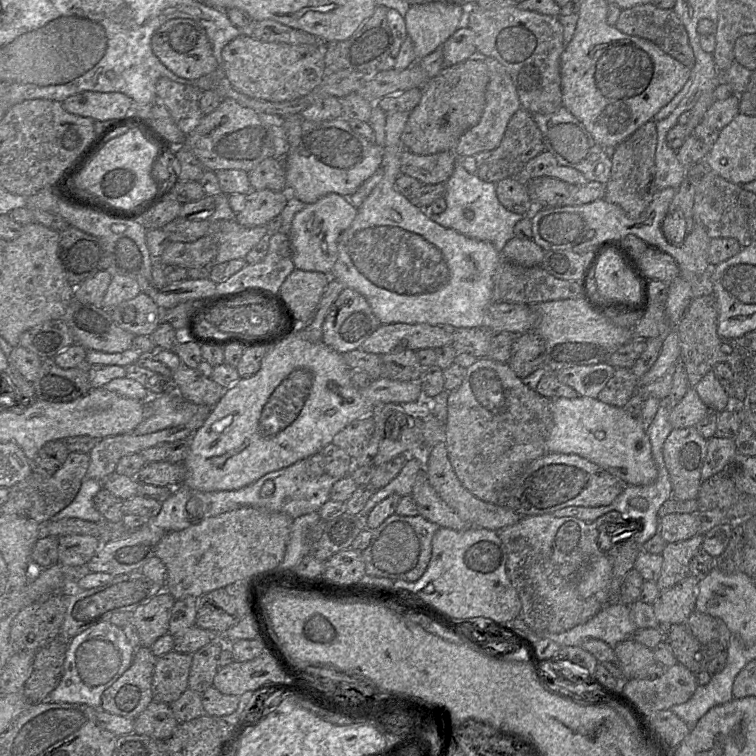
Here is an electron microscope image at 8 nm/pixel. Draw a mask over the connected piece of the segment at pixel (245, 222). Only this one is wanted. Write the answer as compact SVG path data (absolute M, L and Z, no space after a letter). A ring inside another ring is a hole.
M251 190L246 195L244 209L236 214L235 220L247 228L267 225L281 214L289 196L287 191Z

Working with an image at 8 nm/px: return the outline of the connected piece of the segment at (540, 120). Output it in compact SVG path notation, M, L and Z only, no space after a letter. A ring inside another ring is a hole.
M561 106L551 114L534 113L532 116L541 132L544 151L551 153L559 165L578 170L588 182L606 184L610 176L611 159L571 112Z

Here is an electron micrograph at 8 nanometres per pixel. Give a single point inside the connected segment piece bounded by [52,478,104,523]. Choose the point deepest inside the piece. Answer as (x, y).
(82, 507)

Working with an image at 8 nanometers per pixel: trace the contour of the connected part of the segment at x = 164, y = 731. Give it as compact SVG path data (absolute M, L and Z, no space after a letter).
M152 701L147 708L134 719L134 731L160 740L167 740L179 724L170 704Z

